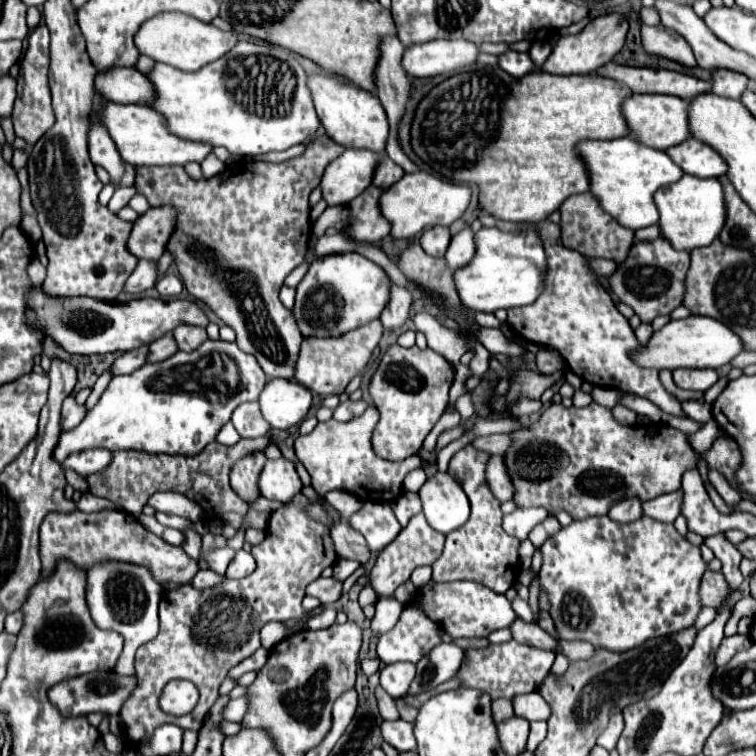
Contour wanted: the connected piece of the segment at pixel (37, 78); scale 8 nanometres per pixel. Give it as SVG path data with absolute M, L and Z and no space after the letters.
M38 25L28 37L28 49L20 61L20 79L24 81L24 87L14 103L12 121L16 135L22 137L28 145L34 145L54 125L54 111L50 105L50 89L48 89L48 63L50 63L48 45L50 45L48 29L46 25Z

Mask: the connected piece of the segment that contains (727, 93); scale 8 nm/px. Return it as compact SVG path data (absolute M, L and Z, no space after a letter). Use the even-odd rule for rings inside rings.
M730 69L712 71L712 93L720 95L720 97L740 99L746 85L748 85L748 77L736 73L736 71L730 71Z

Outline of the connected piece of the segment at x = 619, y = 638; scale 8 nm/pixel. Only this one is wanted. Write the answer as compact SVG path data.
M588 517L572 521L560 533L552 535L542 547L540 585L548 593L550 617L562 641L588 641L594 647L628 651L644 641L676 633L694 625L700 605L700 577L708 569L700 549L682 537L672 523L658 523L650 517L640 517L634 523L620 525L604 517Z

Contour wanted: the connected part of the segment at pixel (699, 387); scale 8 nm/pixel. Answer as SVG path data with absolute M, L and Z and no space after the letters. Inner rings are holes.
M676 369L672 371L672 377L676 387L702 393L718 381L718 373L714 369Z

